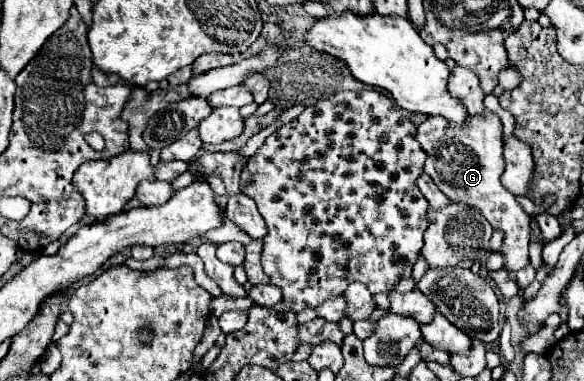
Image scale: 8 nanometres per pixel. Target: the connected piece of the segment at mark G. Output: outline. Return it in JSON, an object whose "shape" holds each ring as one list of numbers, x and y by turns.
{"shape":[[491,111,479,117,471,117,465,127,453,127,453,123,441,117,427,117,417,127,417,141,427,153,423,171,435,181,435,185,451,199,467,203,481,211,493,229,503,231,501,253,509,271,519,271,529,265,529,241,531,241,531,217,523,211,519,201,501,185,503,173,503,133,501,121]]}

